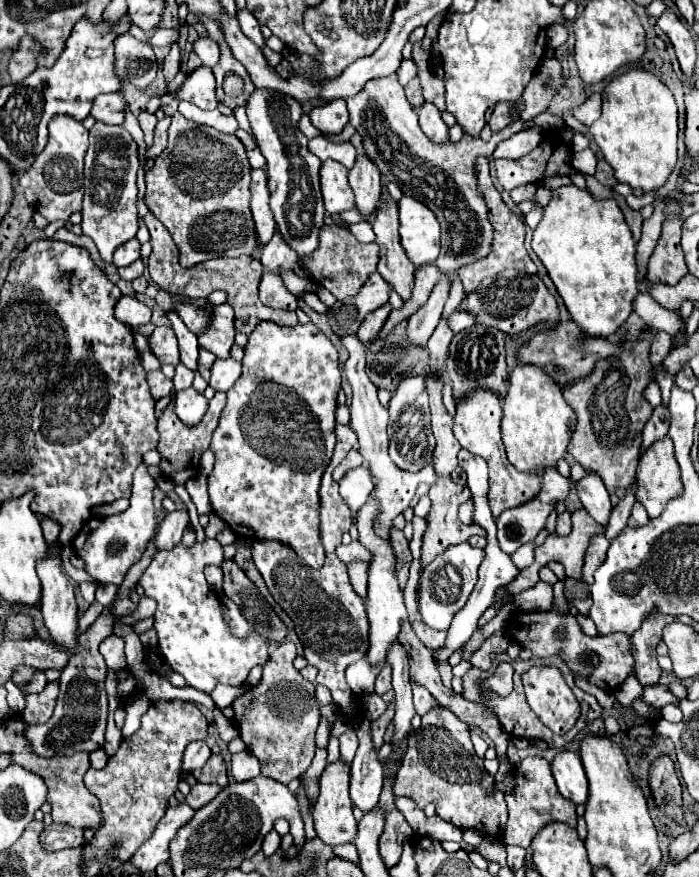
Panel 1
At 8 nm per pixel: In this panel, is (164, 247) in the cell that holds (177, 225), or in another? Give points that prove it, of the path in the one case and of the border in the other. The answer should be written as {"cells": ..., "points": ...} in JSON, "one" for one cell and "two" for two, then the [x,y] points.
{"cells":"two","points":[[150,212],[156,216],[156,219],[162,222],[162,225],[172,236],[179,251],[179,262],[182,267],[192,268],[212,259],[251,255]]}

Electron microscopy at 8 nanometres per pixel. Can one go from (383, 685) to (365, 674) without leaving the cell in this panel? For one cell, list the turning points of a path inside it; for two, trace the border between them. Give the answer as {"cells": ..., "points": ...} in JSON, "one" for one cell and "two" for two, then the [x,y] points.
{"cells":"two","points":[[375,692],[376,677],[380,674],[381,668],[384,667],[385,662]]}

